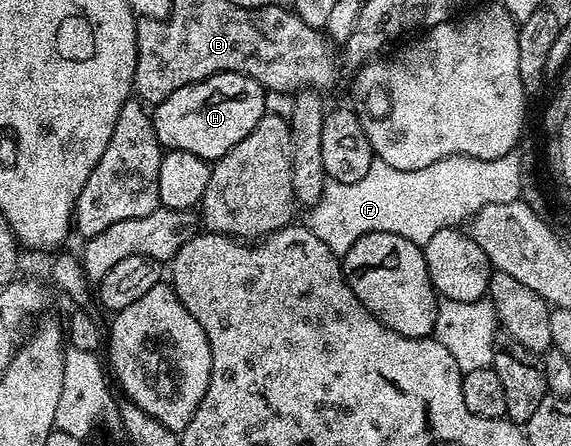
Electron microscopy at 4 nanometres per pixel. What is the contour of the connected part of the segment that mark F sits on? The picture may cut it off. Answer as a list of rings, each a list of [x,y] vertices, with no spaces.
[[[517,153],[494,159],[452,155],[414,171],[395,169],[374,157],[371,169],[359,181],[326,182],[317,203],[308,208],[307,226],[327,249],[344,257],[351,245],[367,233],[395,233],[423,245],[439,229],[464,224],[487,205],[516,203],[520,199],[521,157]]]

